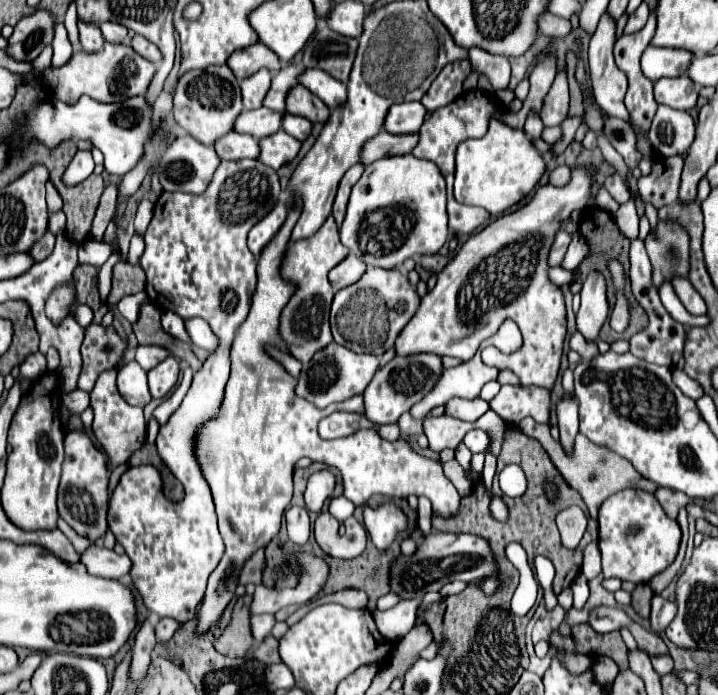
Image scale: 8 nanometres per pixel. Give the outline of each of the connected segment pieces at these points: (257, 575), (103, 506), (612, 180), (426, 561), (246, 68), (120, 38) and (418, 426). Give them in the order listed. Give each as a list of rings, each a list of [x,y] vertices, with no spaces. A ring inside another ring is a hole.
[[[259,550],[257,554],[253,554],[247,562],[245,562],[245,566],[243,566],[243,570],[241,570],[241,576],[239,576],[239,582],[241,584],[261,584],[263,582],[263,568],[265,568],[265,554],[263,554],[263,550]]]
[[[69,432],[65,436],[65,460],[63,460],[63,474],[59,484],[59,516],[81,536],[87,538],[101,538],[107,530],[107,484],[109,472],[105,468],[105,458],[99,450],[91,444],[87,434]]]
[[[611,174],[607,180],[605,180],[605,188],[607,192],[619,202],[619,204],[625,204],[631,194],[629,194],[629,186],[627,186],[627,180],[621,176],[621,174]]]
[[[431,532],[411,558],[399,556],[391,566],[391,590],[401,598],[423,598],[427,592],[439,592],[447,582],[497,576],[497,558],[487,540],[475,534]]]
[[[261,42],[255,44],[255,46],[249,46],[247,50],[239,50],[239,52],[231,54],[227,66],[231,66],[233,74],[239,80],[249,78],[251,74],[255,74],[261,68],[267,68],[269,72],[279,72],[281,70],[281,62],[279,62],[277,54]]]
[[[107,22],[101,26],[101,32],[103,32],[103,38],[109,42],[109,44],[123,44],[127,40],[127,28],[125,26],[119,26],[115,22]]]
[[[403,414],[403,418],[399,418],[399,428],[403,436],[419,436],[423,434],[423,422],[425,420],[415,420],[411,414]]]

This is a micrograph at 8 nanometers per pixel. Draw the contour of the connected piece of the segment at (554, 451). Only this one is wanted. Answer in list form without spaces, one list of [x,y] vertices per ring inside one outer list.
[[[523,418],[523,422],[519,422],[519,428],[523,434],[539,440],[539,444],[545,448],[545,452],[549,454],[551,462],[557,466],[557,470],[561,472],[561,476],[565,478],[565,482],[575,488],[585,504],[587,504],[587,510],[589,510],[589,516],[591,518],[597,518],[597,512],[599,512],[599,506],[603,504],[605,498],[609,498],[611,494],[615,492],[621,492],[625,488],[635,488],[635,490],[647,490],[647,492],[653,492],[657,488],[655,482],[651,480],[645,480],[641,474],[637,474],[637,470],[631,466],[631,462],[627,462],[625,458],[619,458],[617,454],[611,454],[611,450],[603,448],[603,446],[595,446],[593,442],[589,442],[587,438],[583,438],[581,434],[577,434],[577,440],[575,440],[575,452],[573,456],[567,456],[561,448],[559,442],[555,442],[549,434],[549,426],[545,424],[537,424],[533,418]]]

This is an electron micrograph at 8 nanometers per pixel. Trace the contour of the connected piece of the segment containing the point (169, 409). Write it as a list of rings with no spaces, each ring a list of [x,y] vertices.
[[[183,366],[183,380],[181,380],[181,384],[175,388],[175,392],[173,392],[169,398],[165,398],[165,400],[155,408],[153,418],[159,422],[159,426],[165,426],[165,424],[167,424],[169,416],[173,414],[173,410],[175,410],[175,408],[181,404],[181,400],[185,398],[187,390],[189,390],[189,386],[191,386],[191,376],[193,376],[191,368],[189,368],[189,366]]]

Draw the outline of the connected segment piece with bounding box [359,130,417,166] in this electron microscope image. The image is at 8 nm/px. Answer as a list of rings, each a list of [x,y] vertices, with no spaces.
[[[381,130],[377,136],[373,136],[371,140],[365,142],[359,162],[363,166],[369,166],[379,158],[409,154],[415,148],[415,144],[417,144],[417,134],[413,134],[413,136],[393,136],[393,134],[387,134],[385,130]]]

